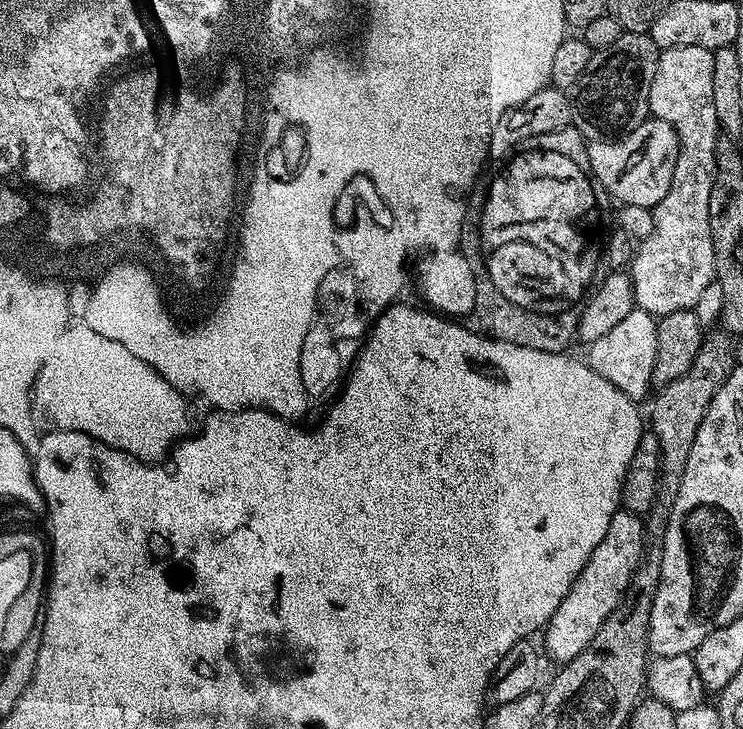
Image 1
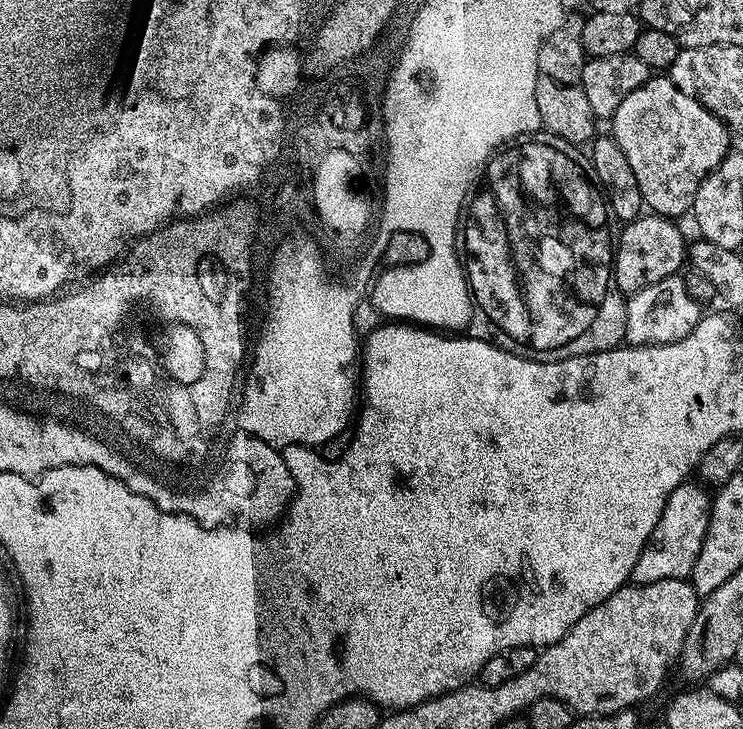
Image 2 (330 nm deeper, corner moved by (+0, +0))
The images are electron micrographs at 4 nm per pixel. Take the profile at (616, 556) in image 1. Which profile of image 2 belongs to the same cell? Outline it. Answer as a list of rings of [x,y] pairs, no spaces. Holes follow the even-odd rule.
[[[692,483],[680,484],[670,494],[670,498],[666,498],[662,518],[658,518],[658,526],[654,526],[650,538],[644,543],[642,554],[638,554],[638,562],[634,562],[631,583],[649,584],[663,580],[688,580],[691,577],[694,562],[698,562],[702,542],[708,533],[708,519],[712,509],[709,489],[699,483]]]

